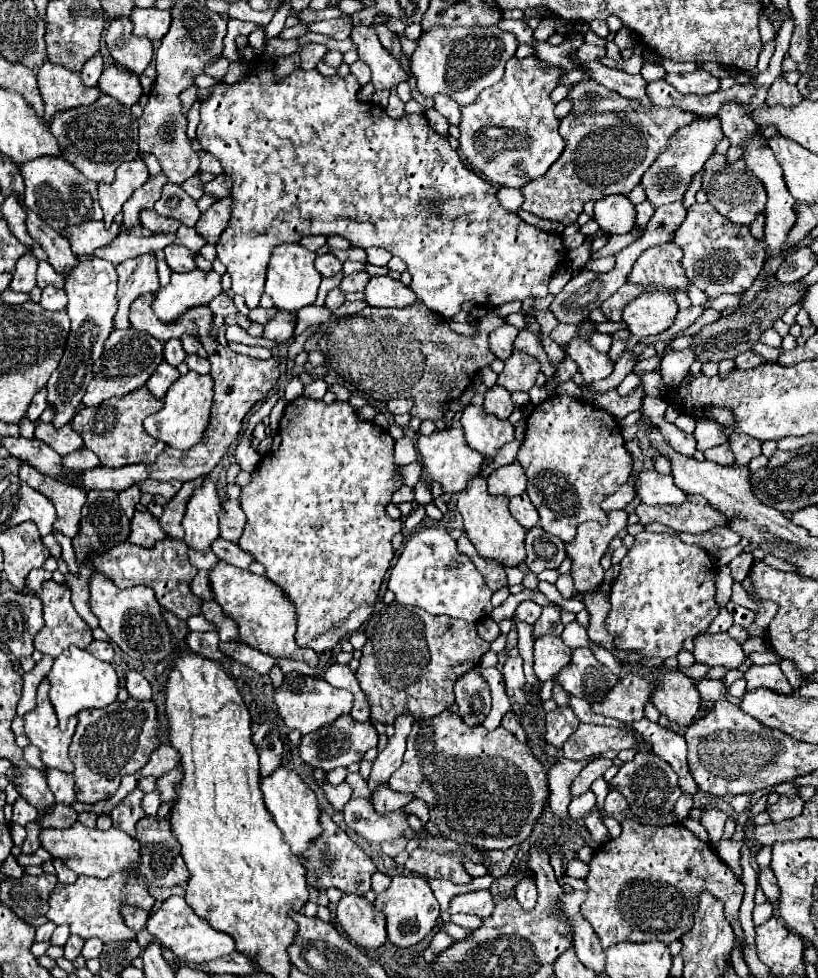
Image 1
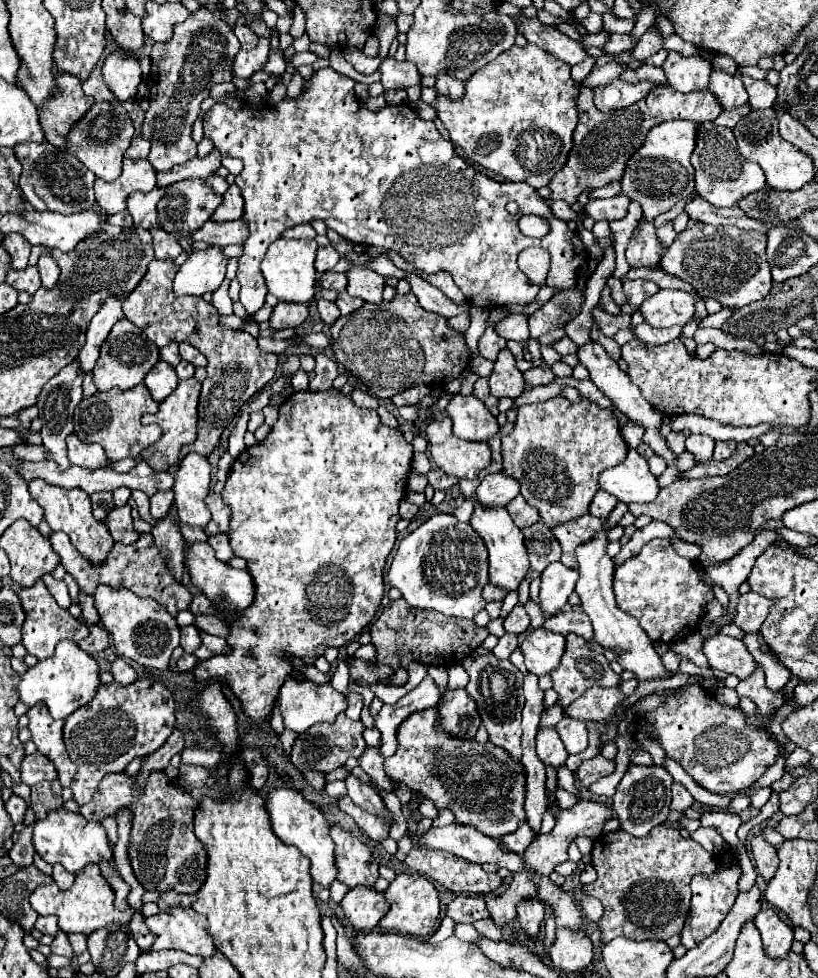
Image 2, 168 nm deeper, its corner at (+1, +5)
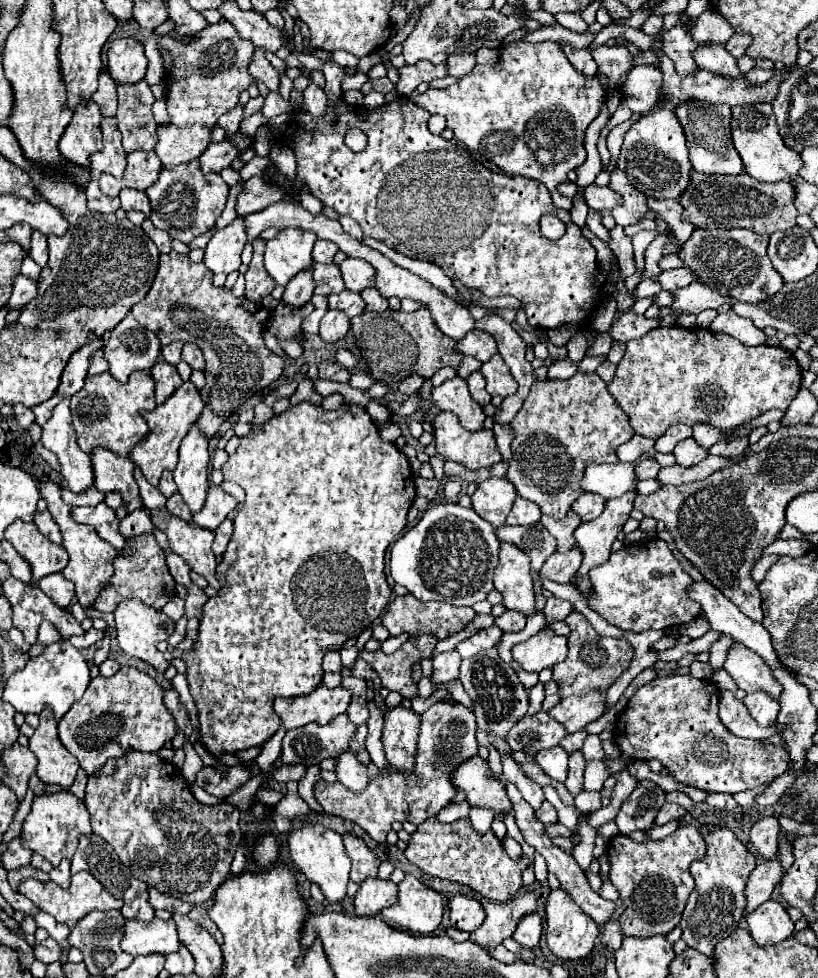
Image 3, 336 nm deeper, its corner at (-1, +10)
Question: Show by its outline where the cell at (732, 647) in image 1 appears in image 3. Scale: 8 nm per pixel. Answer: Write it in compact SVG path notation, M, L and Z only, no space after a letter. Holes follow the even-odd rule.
M740 642L730 644L724 660L724 670L736 680L738 688L746 692L766 690L778 700L780 684L774 680L772 670L756 652L752 652L744 644Z

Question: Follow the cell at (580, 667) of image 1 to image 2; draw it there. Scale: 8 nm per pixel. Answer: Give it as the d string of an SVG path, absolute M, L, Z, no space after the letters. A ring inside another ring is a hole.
M570 633L570 635L566 637L566 651L564 651L564 655L562 655L562 661L560 661L558 669L554 669L550 675L552 675L554 691L560 695L560 699L558 699L558 705L560 705L560 707L570 705L570 703L572 703L574 699L578 699L586 689L590 689L590 687L594 687L594 685L614 687L614 685L620 683L620 675L612 671L612 667L610 667L610 663L606 661L606 657L604 657L602 653L592 651L590 645L588 645L582 637L574 635L574 633Z

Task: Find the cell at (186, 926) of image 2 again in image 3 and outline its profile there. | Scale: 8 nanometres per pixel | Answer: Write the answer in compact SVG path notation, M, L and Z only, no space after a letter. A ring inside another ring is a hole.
M154 918L152 922L142 922L142 920L126 920L126 930L124 930L124 940L122 948L130 952L132 956L140 954L168 954L176 952L180 948L176 924L170 920L160 920Z

